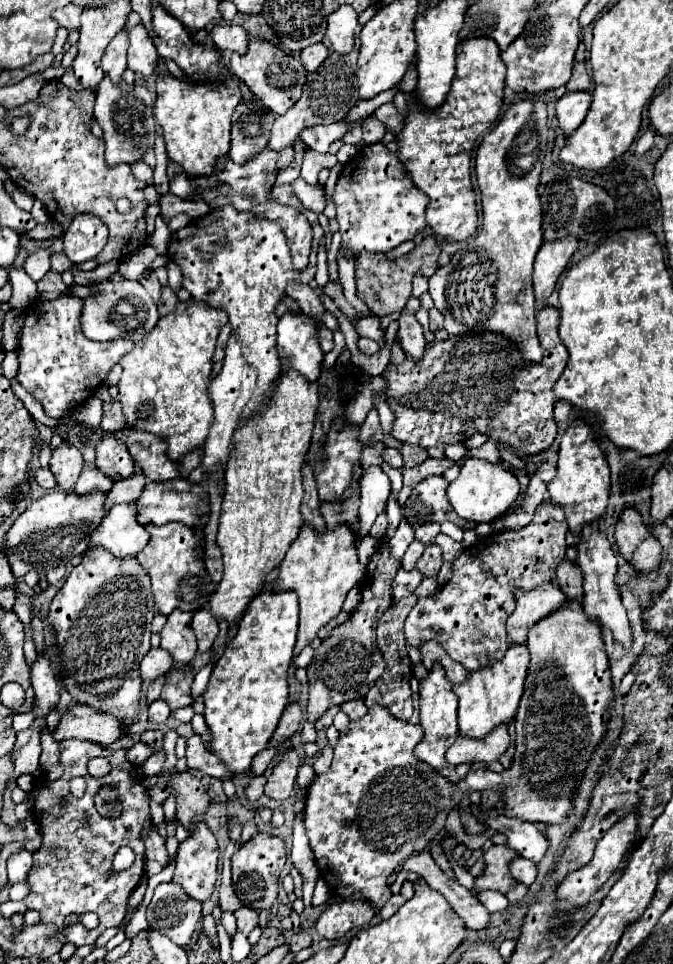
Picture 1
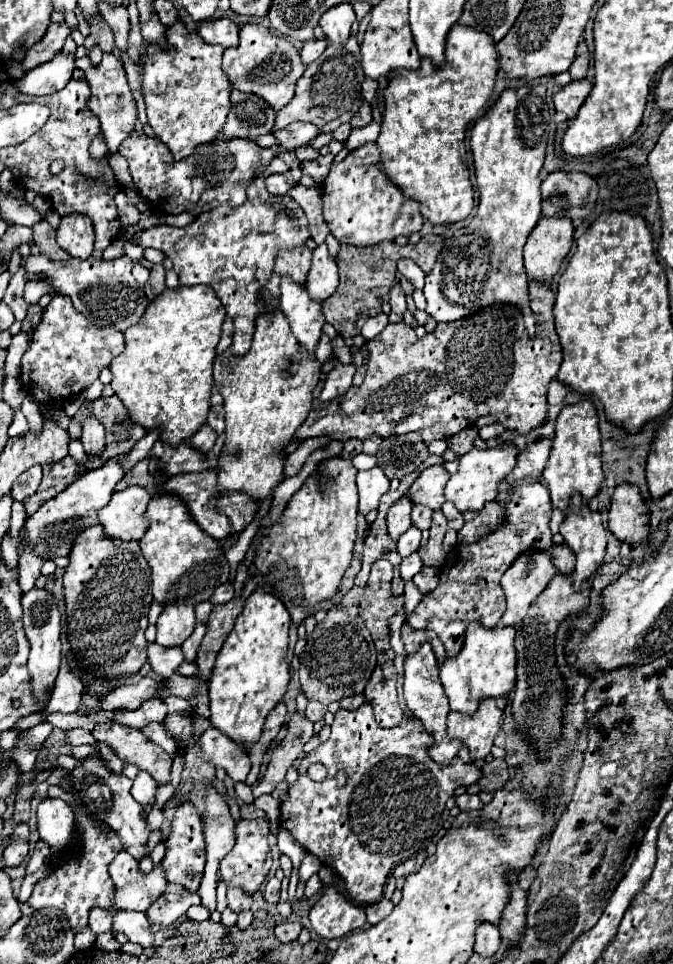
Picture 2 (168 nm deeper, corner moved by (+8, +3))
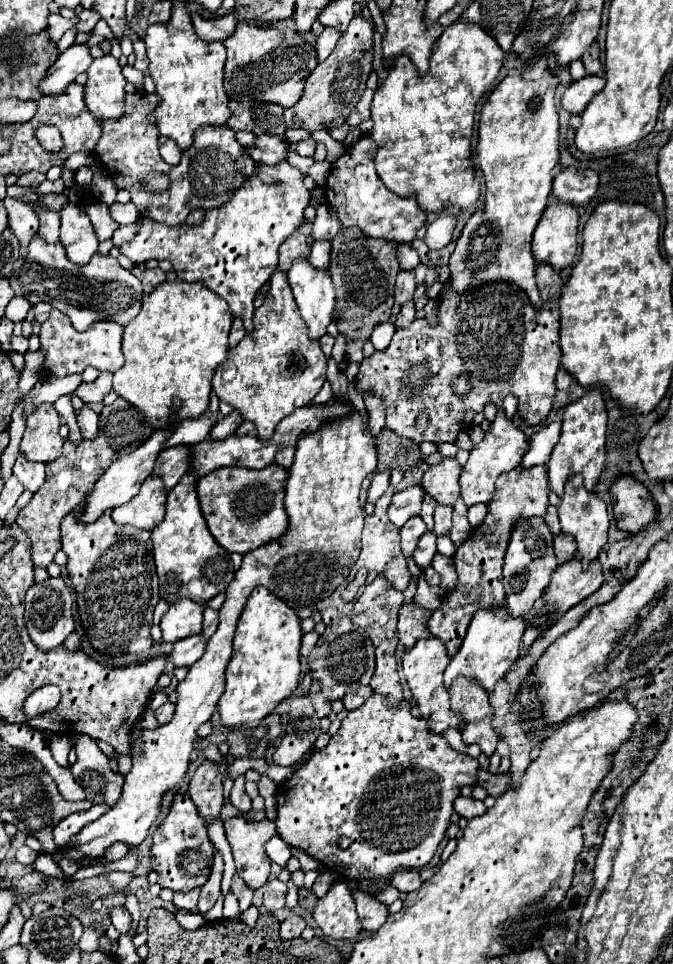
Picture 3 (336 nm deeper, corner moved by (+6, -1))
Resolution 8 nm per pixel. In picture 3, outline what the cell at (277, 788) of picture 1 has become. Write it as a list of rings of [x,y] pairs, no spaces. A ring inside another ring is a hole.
[[[296,697],[290,703],[286,733],[274,751],[276,765],[296,765],[300,757],[310,753],[320,733],[320,719],[316,717],[314,705],[306,697]]]

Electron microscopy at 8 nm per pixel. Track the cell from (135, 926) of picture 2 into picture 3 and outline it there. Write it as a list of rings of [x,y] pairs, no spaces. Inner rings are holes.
[[[114,907],[110,909],[110,921],[118,929],[118,933],[128,933],[132,927],[132,917],[126,907]]]

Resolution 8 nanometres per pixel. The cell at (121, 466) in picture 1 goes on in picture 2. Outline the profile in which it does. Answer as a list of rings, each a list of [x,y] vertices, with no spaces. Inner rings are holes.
[[[88,417],[84,423],[82,423],[82,437],[80,437],[86,453],[90,457],[98,457],[104,453],[106,449],[106,435],[104,435],[104,425],[94,419],[94,417]]]

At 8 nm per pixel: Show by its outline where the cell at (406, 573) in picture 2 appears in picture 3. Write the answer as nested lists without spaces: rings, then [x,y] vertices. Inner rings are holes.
[[[426,531],[418,541],[418,547],[414,551],[414,561],[418,563],[420,569],[424,569],[432,563],[434,555],[436,555],[436,535],[434,531]]]

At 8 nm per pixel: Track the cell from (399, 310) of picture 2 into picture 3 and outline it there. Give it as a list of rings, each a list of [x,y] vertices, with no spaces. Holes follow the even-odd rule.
[[[400,271],[396,277],[396,289],[394,289],[396,305],[404,305],[406,301],[410,301],[414,295],[414,289],[416,289],[414,271]]]

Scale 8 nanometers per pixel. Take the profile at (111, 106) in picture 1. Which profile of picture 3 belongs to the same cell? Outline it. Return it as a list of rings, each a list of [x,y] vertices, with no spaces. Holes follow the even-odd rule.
[[[112,55],[94,59],[88,69],[88,81],[84,85],[84,101],[96,119],[116,119],[124,109],[124,85],[122,67]]]

